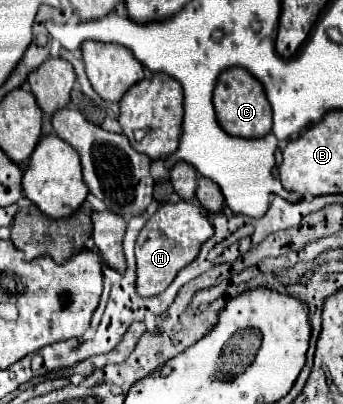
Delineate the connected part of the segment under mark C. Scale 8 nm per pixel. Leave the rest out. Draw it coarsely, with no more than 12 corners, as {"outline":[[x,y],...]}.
{"outline":[[243,68],[219,76],[217,122],[231,136],[271,132],[261,82]]}

